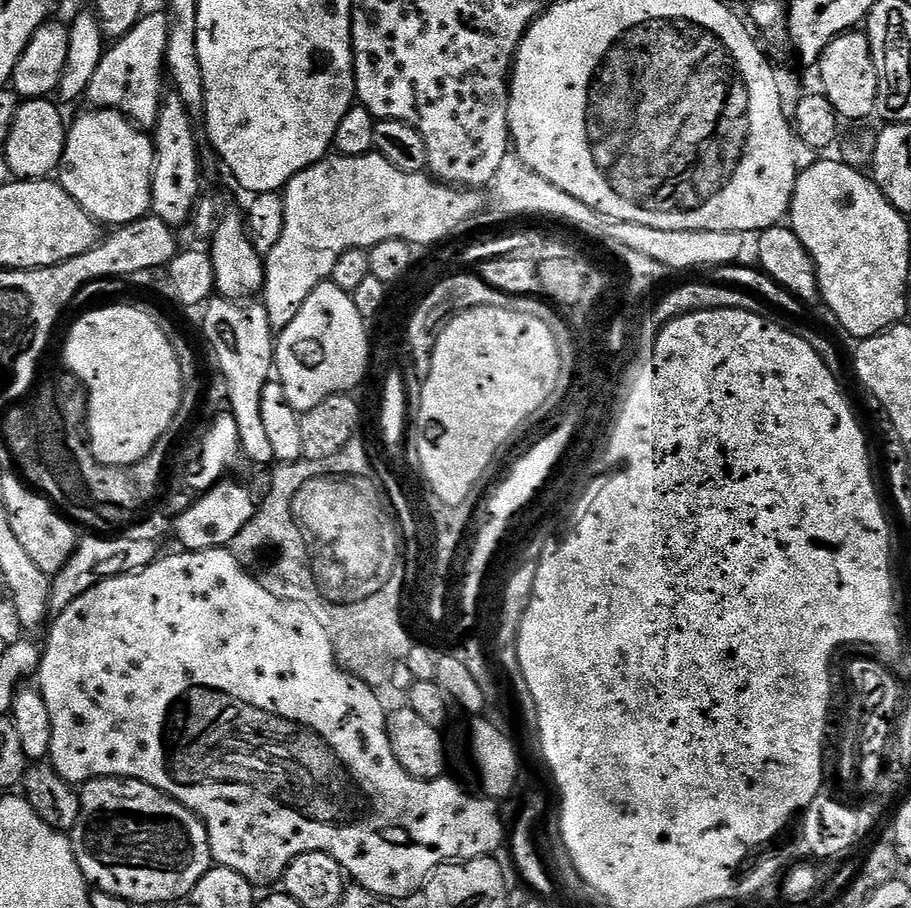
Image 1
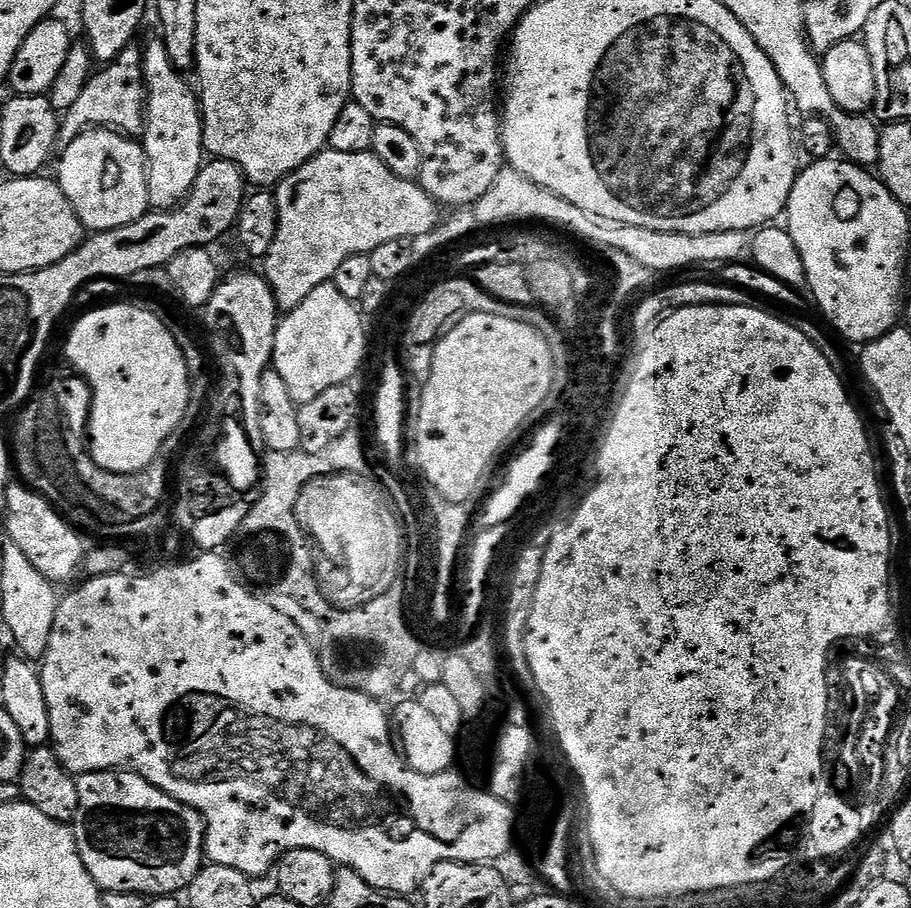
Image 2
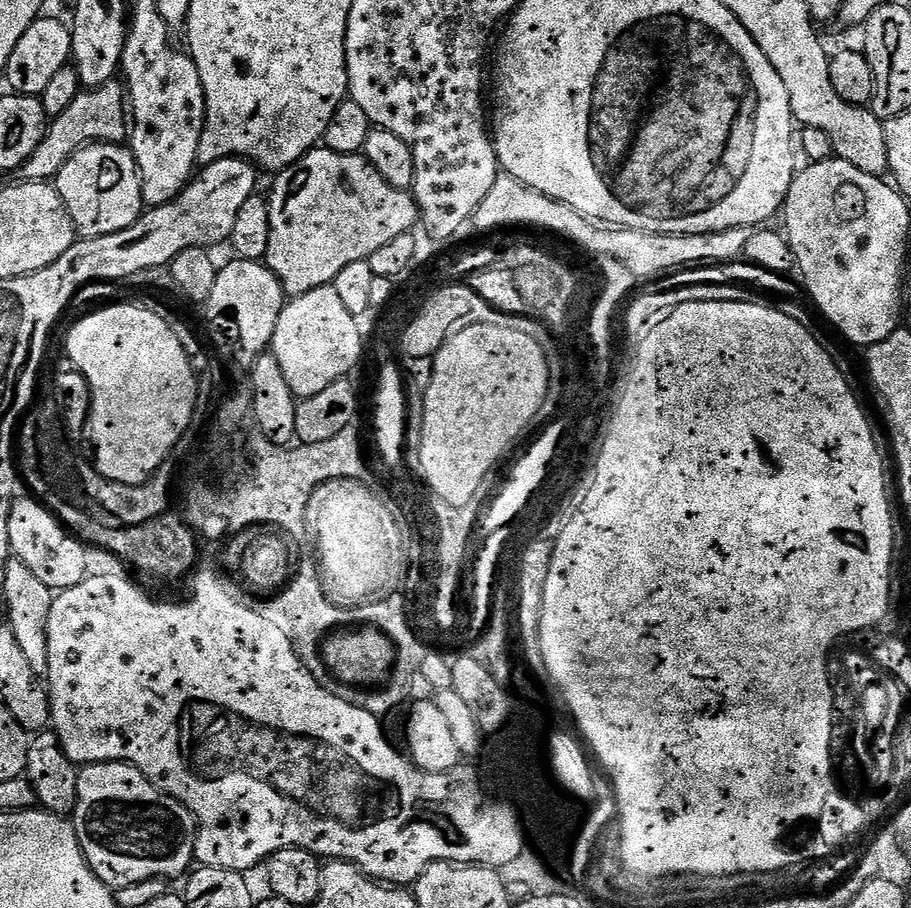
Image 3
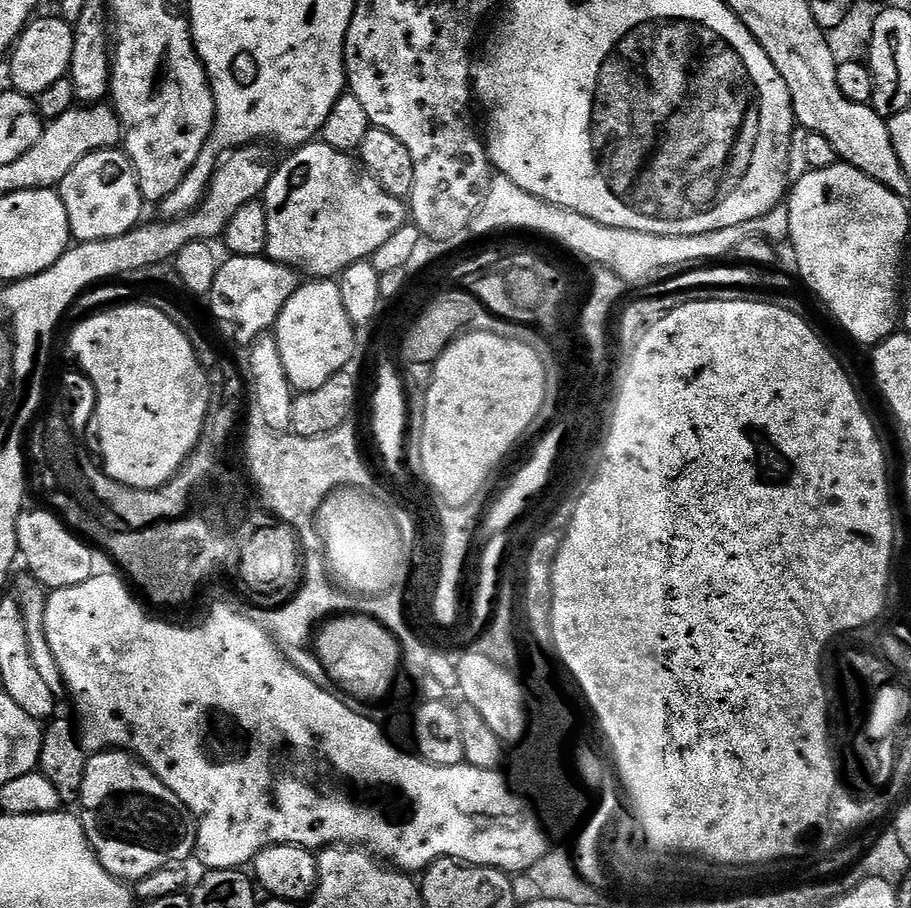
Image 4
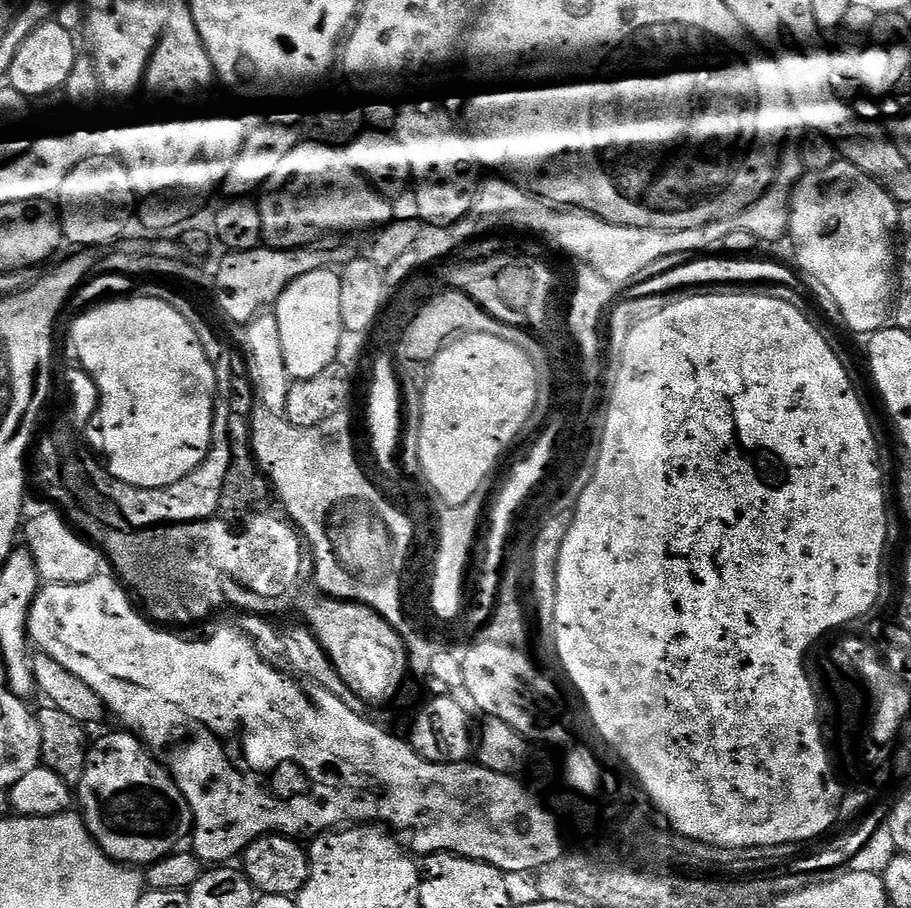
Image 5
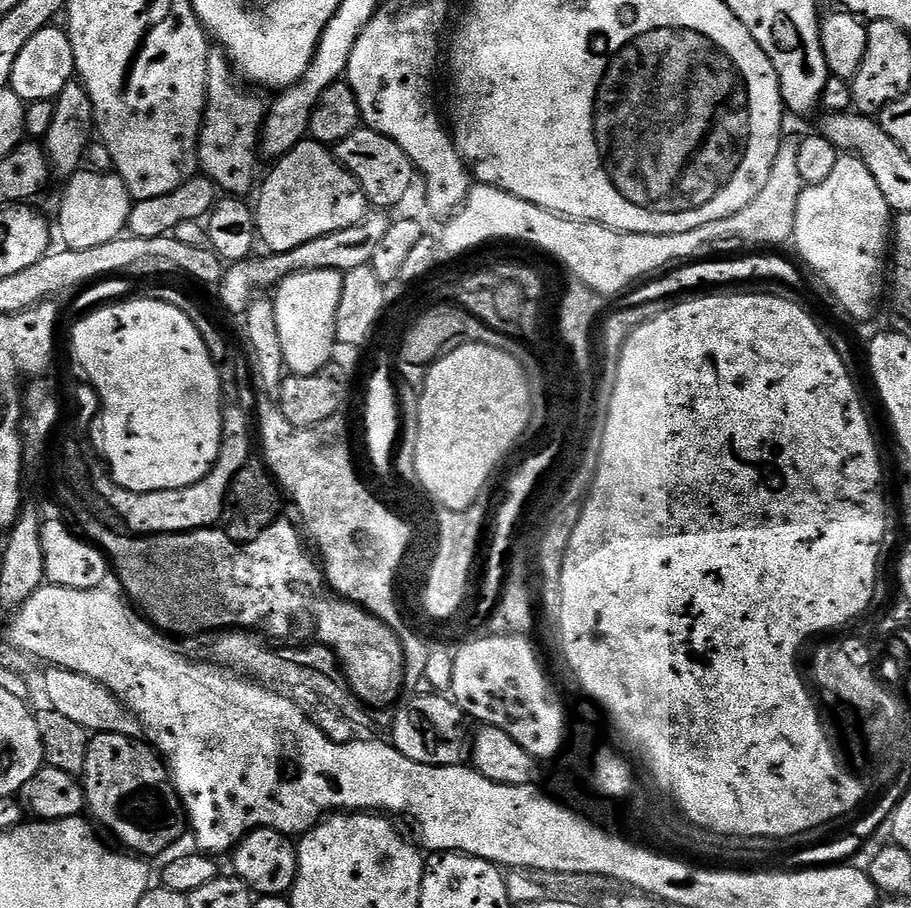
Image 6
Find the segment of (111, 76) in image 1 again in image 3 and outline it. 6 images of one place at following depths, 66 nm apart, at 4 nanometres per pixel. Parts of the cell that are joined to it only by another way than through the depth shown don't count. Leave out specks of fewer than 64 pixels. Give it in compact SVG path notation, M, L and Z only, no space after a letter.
M114 79L97 88L82 90L78 98L74 98L74 102L70 102L70 106L49 123L48 135L18 170L19 179L24 182L52 182L72 155L87 144L124 144L130 136L130 108L126 103L125 85L120 83L119 79Z

